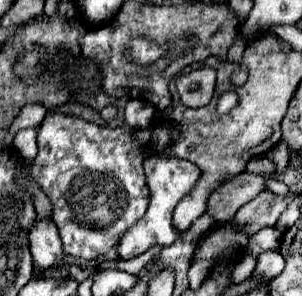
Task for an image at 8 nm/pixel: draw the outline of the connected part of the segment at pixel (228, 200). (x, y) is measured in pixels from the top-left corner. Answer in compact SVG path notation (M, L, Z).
M242 172L234 176L232 180L224 182L218 190L214 190L208 196L208 208L206 212L216 222L228 222L234 218L240 206L250 202L254 196L258 196L264 190L264 178L256 174Z

